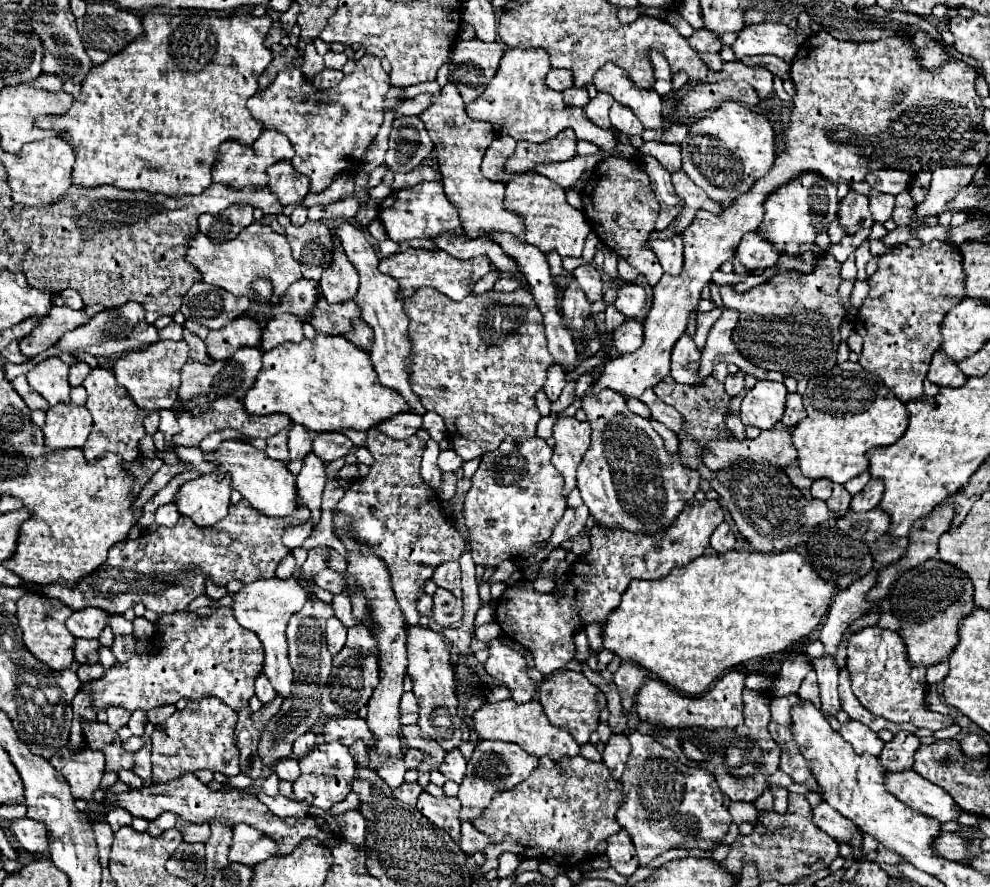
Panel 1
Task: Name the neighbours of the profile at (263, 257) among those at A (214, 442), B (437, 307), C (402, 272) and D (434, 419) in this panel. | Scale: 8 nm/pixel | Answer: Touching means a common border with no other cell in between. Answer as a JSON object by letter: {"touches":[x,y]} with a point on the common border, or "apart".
{"A":"apart","B":"apart","C":"apart","D":"apart"}

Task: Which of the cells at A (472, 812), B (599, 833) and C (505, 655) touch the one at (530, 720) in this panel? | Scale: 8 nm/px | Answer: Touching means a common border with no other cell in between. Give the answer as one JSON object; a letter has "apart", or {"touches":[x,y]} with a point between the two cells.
{"A":{"touches":[514,743]},"B":{"touches":[560,758]},"C":{"touches":[523,702]}}

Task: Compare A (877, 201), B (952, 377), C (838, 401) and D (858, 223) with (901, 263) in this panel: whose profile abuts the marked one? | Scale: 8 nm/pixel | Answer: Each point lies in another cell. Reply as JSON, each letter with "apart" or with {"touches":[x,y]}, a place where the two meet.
{"A":"apart","B":{"touches":[929,364]},"C":{"touches":[882,381]},"D":"apart"}

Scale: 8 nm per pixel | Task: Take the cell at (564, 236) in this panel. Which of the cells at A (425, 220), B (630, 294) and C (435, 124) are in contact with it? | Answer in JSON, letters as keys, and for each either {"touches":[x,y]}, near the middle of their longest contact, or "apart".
{"A":"apart","B":"apart","C":{"touches":[514,211]}}

